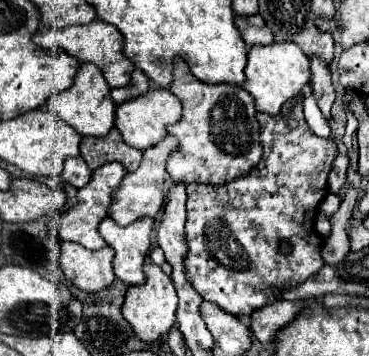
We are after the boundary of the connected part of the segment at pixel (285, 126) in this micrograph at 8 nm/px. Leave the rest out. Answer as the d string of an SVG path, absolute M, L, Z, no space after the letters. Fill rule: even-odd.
M301 97L297 101L297 105L293 107L289 119L283 117L283 115L277 115L277 117L271 117L271 115L265 115L265 113L259 113L259 123L261 123L261 145L263 145L263 159L259 163L259 167L255 167L255 171L247 177L239 177L227 185L221 185L221 187L211 187L211 185L187 185L187 223L185 223L185 231L187 231L187 245L189 245L189 255L187 255L187 277L191 279L191 285L199 291L199 295L205 299L205 301L211 301L215 305L219 305L223 311L227 311L229 315L233 317L249 317L253 311L269 305L269 303L275 303L275 301L281 301L281 295L285 289L289 287L297 287L301 285L305 279L309 279L313 273L317 273L321 267L323 267L323 259L321 259L321 235L315 231L315 217L317 217L317 209L321 205L321 201L325 199L327 195L327 179L329 179L329 173L331 173L331 167L333 167L333 161L335 157L339 155L339 147L337 147L337 141L335 137L317 137L305 123L305 117L303 117L303 105L301 105ZM287 243L291 247L289 253L283 253L281 251L281 245Z

